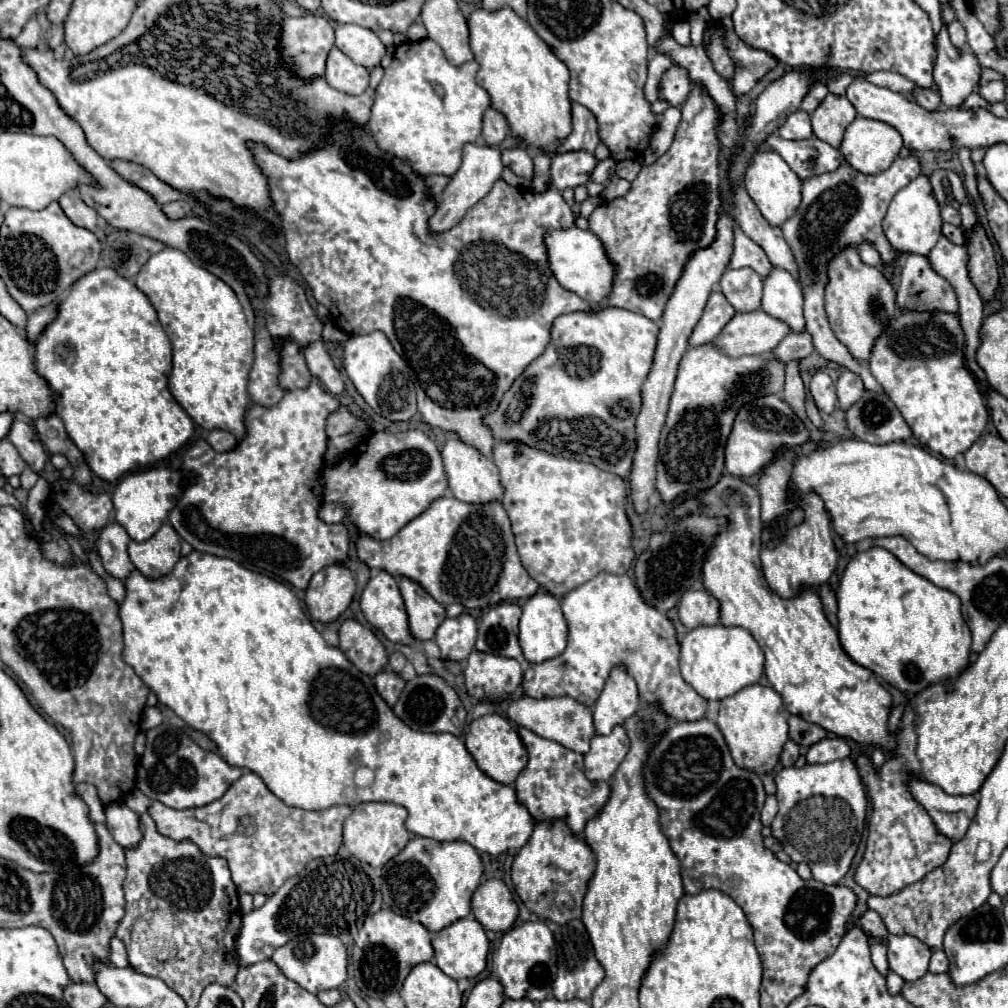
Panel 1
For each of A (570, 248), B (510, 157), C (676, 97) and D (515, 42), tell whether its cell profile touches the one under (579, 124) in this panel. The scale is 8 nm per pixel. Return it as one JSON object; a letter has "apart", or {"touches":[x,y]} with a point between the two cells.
{"A":"apart","B":"apart","C":"apart","D":{"touches":[571,128]}}

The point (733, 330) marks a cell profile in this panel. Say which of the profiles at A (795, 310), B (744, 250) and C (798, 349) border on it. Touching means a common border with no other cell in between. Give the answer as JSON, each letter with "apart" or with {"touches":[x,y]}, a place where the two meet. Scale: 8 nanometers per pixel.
{"A":{"touches":[776,318]},"B":"apart","C":{"touches":[781,341]}}

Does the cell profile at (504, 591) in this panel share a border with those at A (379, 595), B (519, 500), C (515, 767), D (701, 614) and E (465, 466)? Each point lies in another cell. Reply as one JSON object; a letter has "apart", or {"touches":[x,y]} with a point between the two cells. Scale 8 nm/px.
{"A":{"touches":[384,570]},"B":{"touches":[516,546]},"C":"apart","D":"apart","E":{"touches":[472,502]}}

